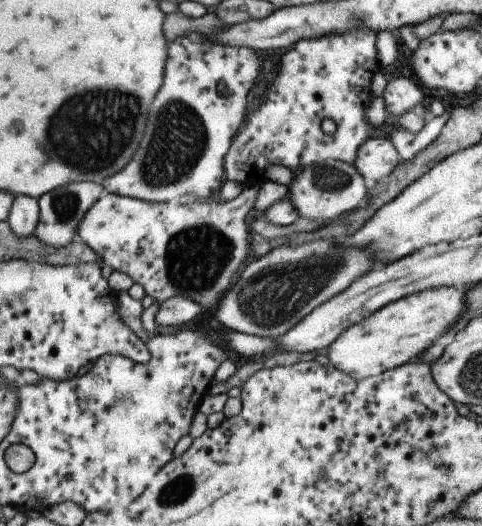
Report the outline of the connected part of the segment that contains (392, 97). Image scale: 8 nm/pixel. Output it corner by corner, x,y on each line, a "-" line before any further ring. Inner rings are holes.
398,77
389,80
382,92
386,115
399,117
418,104
427,105
430,99
415,80

